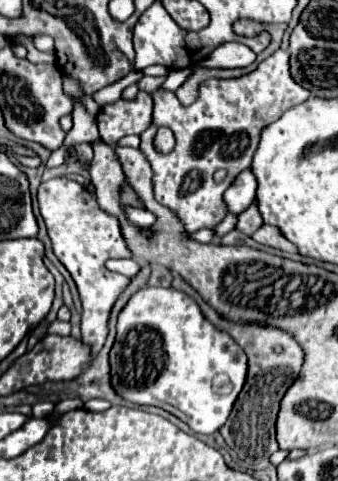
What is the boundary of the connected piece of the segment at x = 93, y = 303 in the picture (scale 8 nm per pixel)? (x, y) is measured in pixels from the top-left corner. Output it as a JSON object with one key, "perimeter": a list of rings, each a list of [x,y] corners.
{"perimeter":[[[53,178],[39,186],[39,208],[41,216],[45,218],[49,238],[53,242],[53,252],[61,260],[73,276],[79,296],[81,296],[81,340],[91,348],[91,356],[95,356],[107,338],[107,318],[113,302],[117,300],[119,292],[127,286],[129,278],[121,274],[113,274],[105,268],[107,258],[131,258],[127,250],[119,222],[105,214],[99,206],[95,196],[81,184],[67,180],[67,178]]]}

